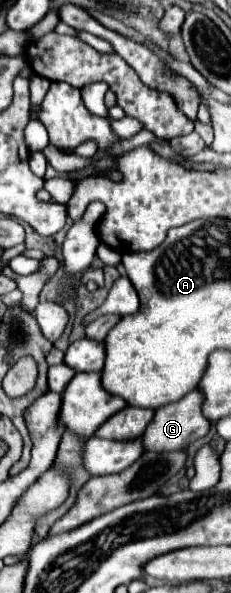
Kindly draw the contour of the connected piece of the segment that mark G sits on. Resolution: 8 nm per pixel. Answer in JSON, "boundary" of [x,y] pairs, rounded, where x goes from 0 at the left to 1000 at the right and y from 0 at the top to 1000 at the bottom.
{"boundary":[[[831,658],[788,675],[745,678],[736,685],[701,685],[675,691],[658,712],[632,718],[632,728],[615,732],[623,762],[753,762],[797,759],[840,742],[892,735],[909,725],[909,712],[874,702],[874,664],[866,658]]]}

